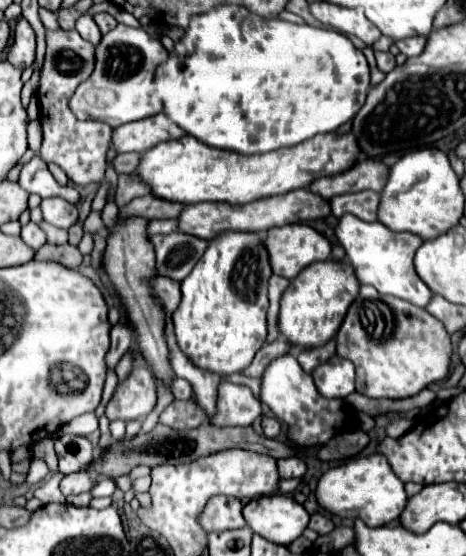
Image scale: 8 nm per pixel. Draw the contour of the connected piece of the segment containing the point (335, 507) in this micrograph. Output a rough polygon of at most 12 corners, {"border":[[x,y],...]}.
{"border":[[376,453],[326,471],[316,497],[340,517],[382,527],[408,503]]}

